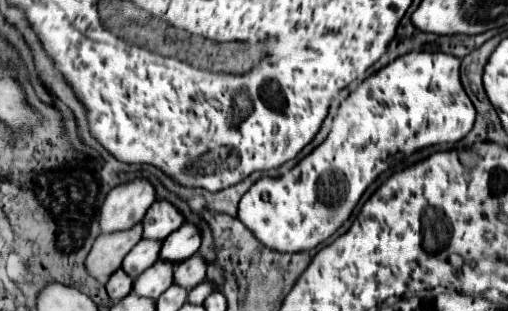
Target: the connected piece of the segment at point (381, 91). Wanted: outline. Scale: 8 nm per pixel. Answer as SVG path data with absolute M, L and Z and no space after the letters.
M406 53L406 55L398 57L394 63L386 65L384 69L380 69L378 73L374 73L372 77L368 77L366 81L362 81L362 83L342 101L342 105L340 105L340 109L338 109L338 115L336 115L336 119L334 119L334 123L332 123L332 131L330 131L328 139L326 139L320 147L316 147L308 157L304 157L304 159L302 159L294 169L290 169L284 177L280 177L280 179L262 177L262 179L258 179L258 181L250 187L250 191L246 191L246 195L244 195L244 199L242 199L240 207L238 207L238 215L236 215L236 217L240 219L240 223L252 231L252 235L258 239L258 243L262 243L266 249L272 249L272 251L276 251L276 253L302 253L302 251L312 251L314 247L318 247L320 243L324 243L330 235L334 235L334 233L344 225L344 221L350 217L352 209L354 209L356 203L360 201L360 197L362 197L362 193L366 191L366 187L368 187L370 183L374 183L376 177L378 177L380 173L384 173L384 171L390 167L390 161L392 161L394 157L398 159L398 157L402 157L402 155L412 155L412 153L416 153L416 151L420 151L420 149L424 149L424 147L428 147L428 145L456 143L456 141L464 139L464 137L470 133L470 129L474 127L476 109L474 109L474 105L470 103L468 95L466 95L464 89L462 89L460 73L458 73L458 71L460 71L460 59L454 57L454 55L446 55L446 53Z

